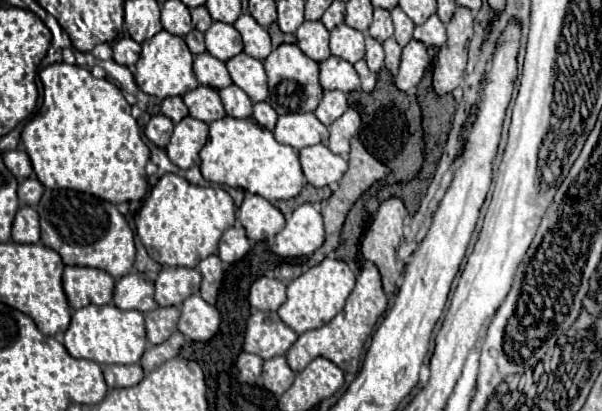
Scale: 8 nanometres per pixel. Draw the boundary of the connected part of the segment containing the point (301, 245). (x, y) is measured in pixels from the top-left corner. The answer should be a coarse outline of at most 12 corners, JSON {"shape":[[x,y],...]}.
{"shape":[[305,203],[277,233],[273,253],[309,257],[323,245],[321,213]]}

